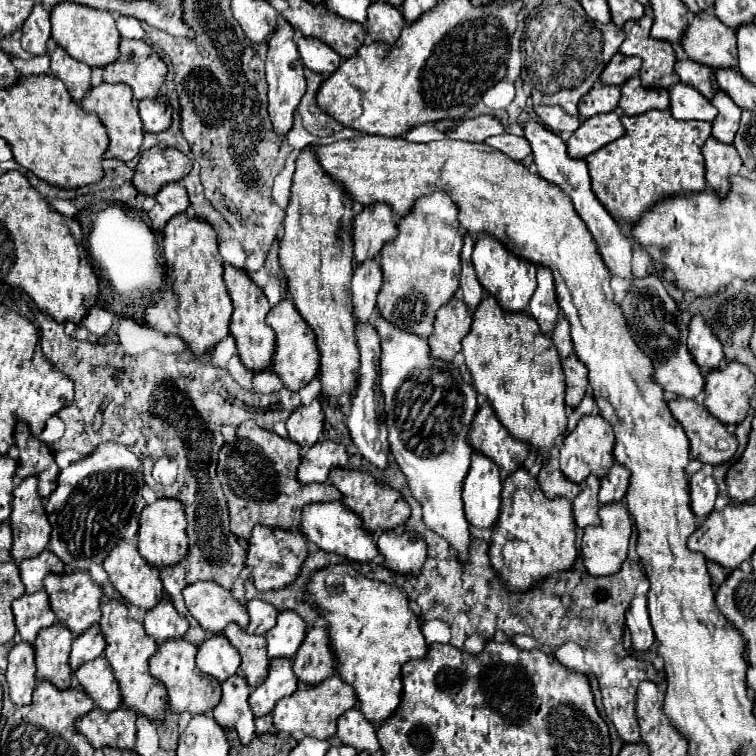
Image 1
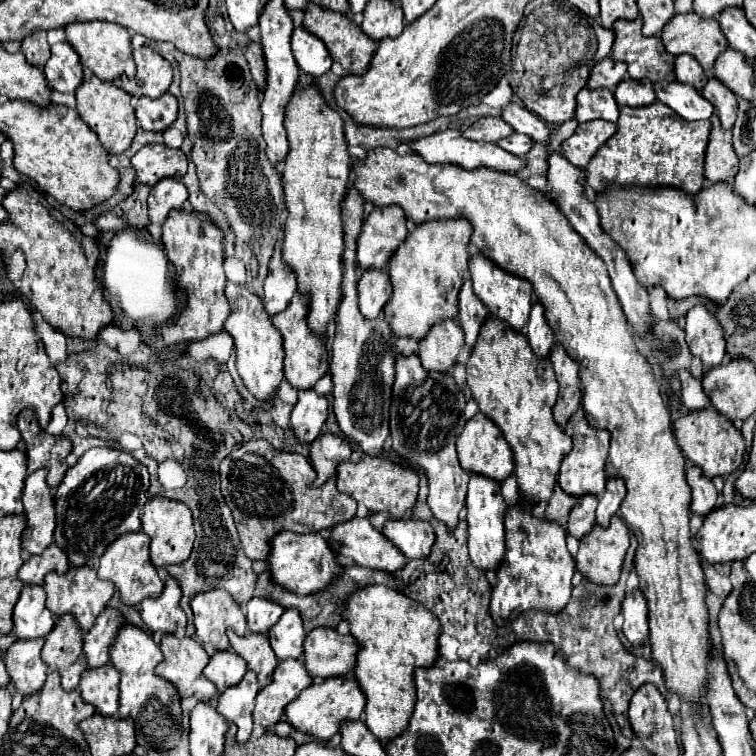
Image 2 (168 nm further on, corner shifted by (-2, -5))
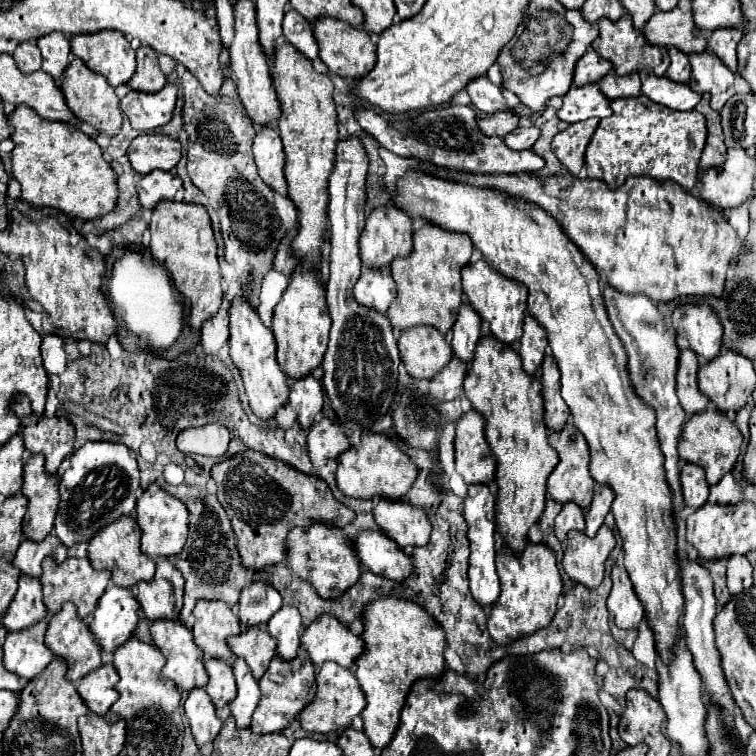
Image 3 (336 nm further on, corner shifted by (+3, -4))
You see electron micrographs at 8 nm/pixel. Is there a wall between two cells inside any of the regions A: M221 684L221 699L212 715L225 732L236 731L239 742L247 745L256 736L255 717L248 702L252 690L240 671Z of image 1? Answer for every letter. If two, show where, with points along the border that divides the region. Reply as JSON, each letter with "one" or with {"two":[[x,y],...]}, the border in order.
{"A":"one"}

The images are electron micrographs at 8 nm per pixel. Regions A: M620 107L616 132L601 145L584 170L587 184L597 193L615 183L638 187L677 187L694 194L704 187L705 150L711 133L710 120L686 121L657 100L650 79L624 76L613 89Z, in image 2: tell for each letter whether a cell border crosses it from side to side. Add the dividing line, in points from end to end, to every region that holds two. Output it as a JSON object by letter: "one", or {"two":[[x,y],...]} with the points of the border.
{"A":{"two":[[656,100],[642,106],[624,105],[620,107]]}}

